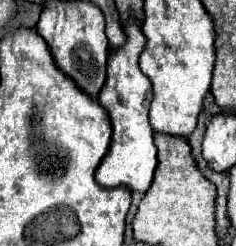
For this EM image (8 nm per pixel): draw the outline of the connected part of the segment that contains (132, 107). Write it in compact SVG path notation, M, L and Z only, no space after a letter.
M130 18L124 30L126 30L126 42L122 44L122 50L110 50L108 78L102 90L98 92L98 102L108 110L112 120L112 142L106 156L102 158L102 164L96 170L96 180L100 182L100 186L106 186L106 188L128 186L134 192L146 192L152 184L154 170L158 166L154 130L148 120L152 86L138 66L138 58L146 44L146 38L142 36L142 30L136 18Z

